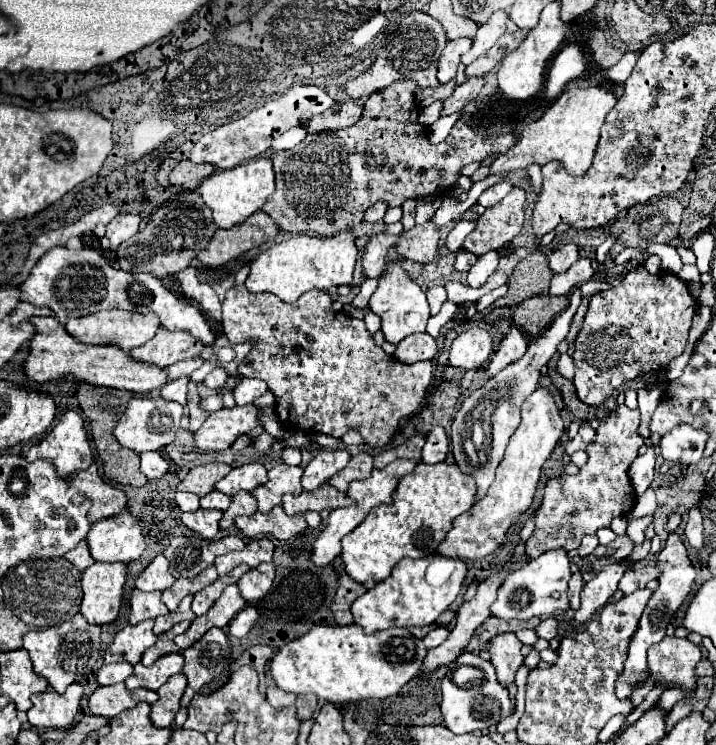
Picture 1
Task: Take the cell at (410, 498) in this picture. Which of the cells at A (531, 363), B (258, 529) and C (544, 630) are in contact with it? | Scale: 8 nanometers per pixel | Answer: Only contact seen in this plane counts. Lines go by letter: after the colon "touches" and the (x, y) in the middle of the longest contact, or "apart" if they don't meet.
A: touches (471, 475)
B: apart
C: apart

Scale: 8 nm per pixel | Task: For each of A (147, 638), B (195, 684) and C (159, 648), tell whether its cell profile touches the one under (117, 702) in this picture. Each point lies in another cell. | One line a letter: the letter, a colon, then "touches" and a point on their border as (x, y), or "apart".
A: apart
B: apart
C: apart

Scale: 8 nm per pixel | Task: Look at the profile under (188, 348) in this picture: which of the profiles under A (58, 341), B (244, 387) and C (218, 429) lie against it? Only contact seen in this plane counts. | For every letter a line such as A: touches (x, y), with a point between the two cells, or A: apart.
A: touches (144, 363)
B: apart
C: apart

